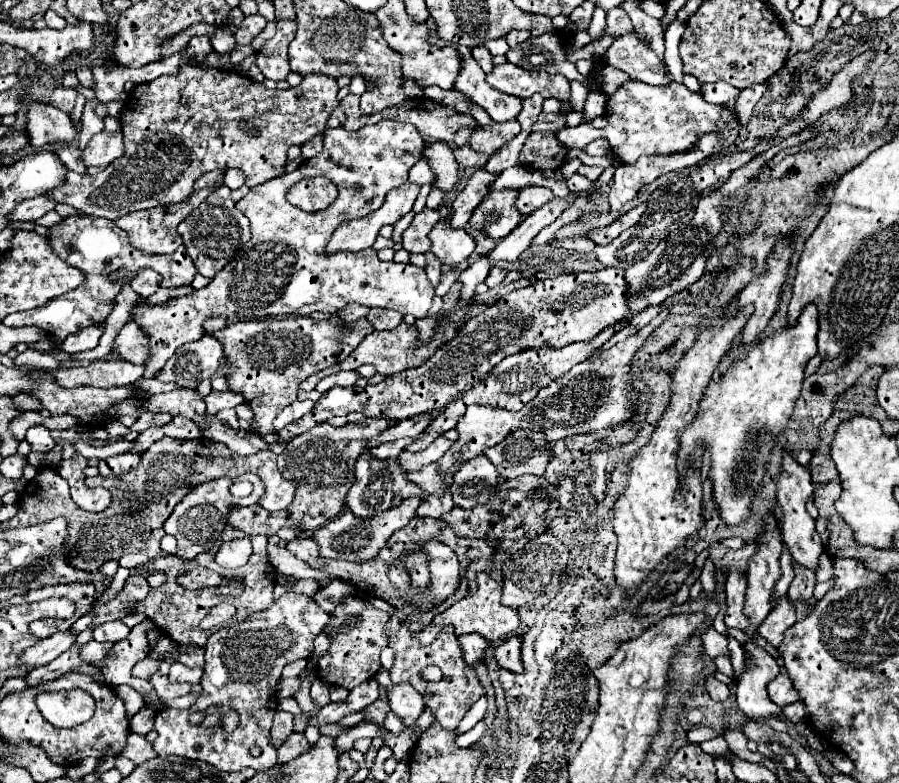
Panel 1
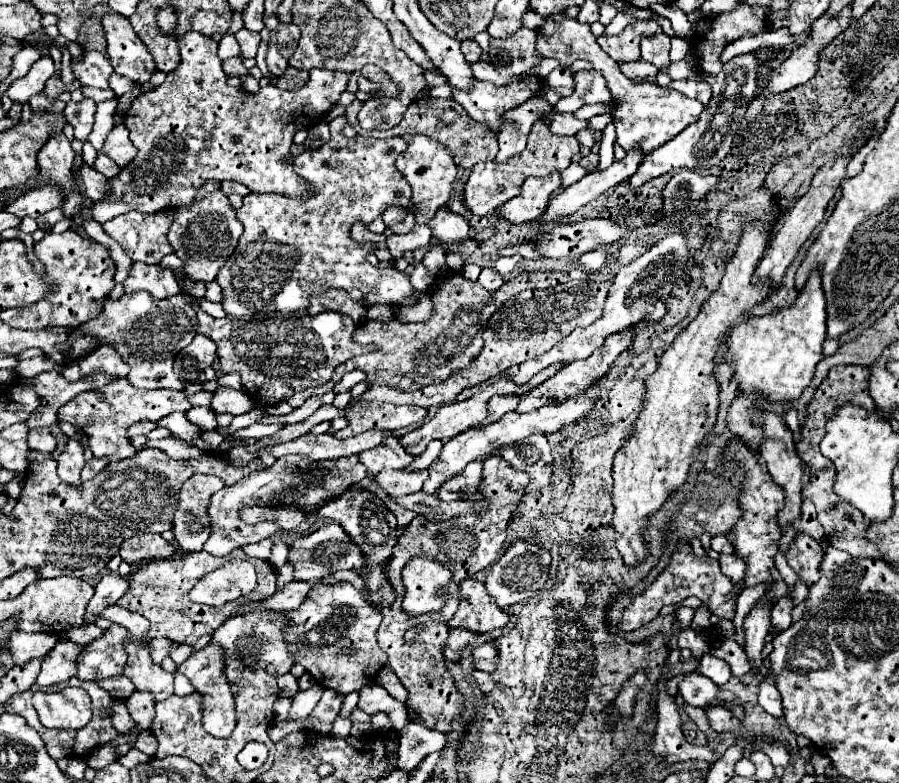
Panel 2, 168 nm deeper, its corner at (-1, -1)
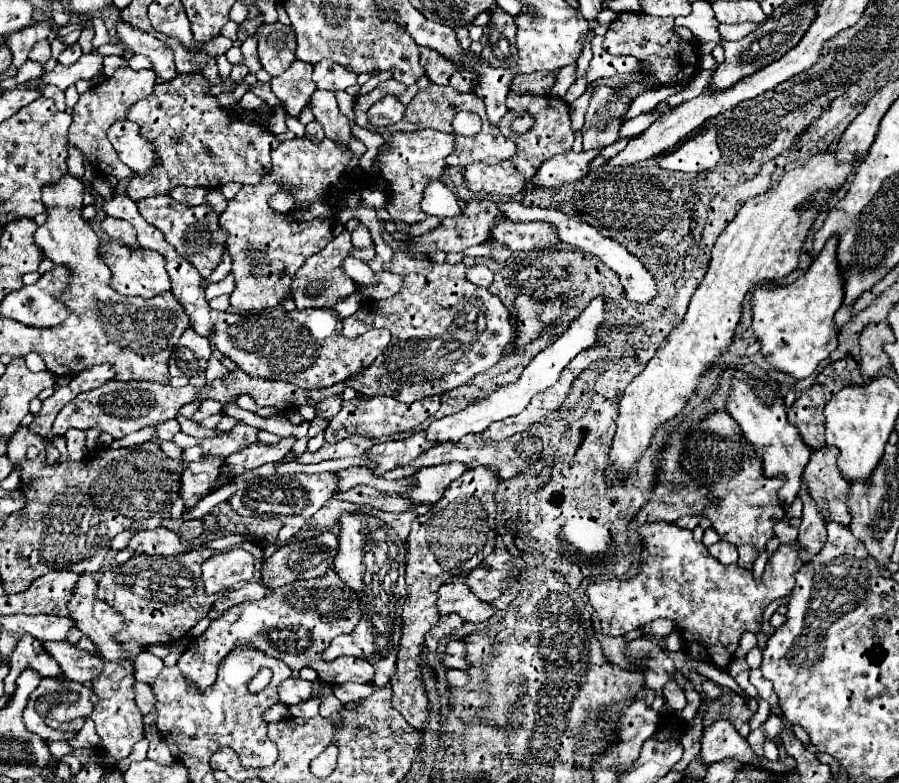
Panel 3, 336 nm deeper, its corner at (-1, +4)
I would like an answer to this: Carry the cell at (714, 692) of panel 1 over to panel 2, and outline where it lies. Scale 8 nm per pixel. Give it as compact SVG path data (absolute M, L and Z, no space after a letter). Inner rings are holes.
M688 673L684 677L684 681L678 685L678 689L680 689L680 695L684 697L684 701L694 707L710 705L718 693L718 685L714 685L708 677L704 677L700 673Z

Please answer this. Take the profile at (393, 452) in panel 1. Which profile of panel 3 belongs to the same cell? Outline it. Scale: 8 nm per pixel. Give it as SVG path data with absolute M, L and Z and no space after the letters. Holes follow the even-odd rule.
M322 472L322 474L284 474L284 476L256 476L248 482L248 486L236 492L228 502L240 516L260 516L260 518L288 518L284 522L282 532L294 536L304 528L312 514L316 514L336 492L338 492L338 474L336 472Z

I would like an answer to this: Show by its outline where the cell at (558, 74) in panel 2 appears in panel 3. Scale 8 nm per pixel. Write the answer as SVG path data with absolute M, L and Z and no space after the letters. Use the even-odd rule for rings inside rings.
M564 66L556 72L556 82L554 82L554 88L552 88L552 96L558 96L558 98L564 98L568 88L574 84L576 80L576 74L574 74L574 66Z

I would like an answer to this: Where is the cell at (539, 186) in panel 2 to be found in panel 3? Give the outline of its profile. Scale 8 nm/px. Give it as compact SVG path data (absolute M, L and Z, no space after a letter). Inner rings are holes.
M588 150L588 152L568 152L550 158L540 166L540 170L534 174L532 184L538 188L562 188L564 184L576 182L586 176L590 160L598 156L598 150Z

